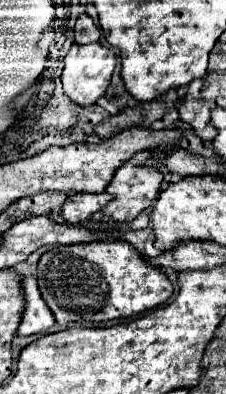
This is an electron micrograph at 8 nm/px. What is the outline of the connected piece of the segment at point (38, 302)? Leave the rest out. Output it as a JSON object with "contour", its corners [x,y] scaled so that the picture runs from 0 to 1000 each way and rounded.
{"contour":[[[146,698],[93,703],[93,739],[111,759],[111,789],[75,835],[75,850],[173,850],[217,840],[243,825],[235,794],[217,779],[199,779],[199,764],[181,759],[164,708]]]}

